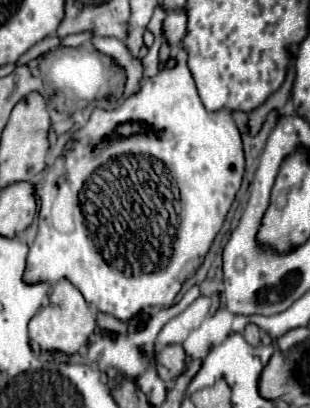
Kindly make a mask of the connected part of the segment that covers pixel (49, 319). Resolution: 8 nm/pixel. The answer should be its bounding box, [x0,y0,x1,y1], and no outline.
[29,279,95,355]

